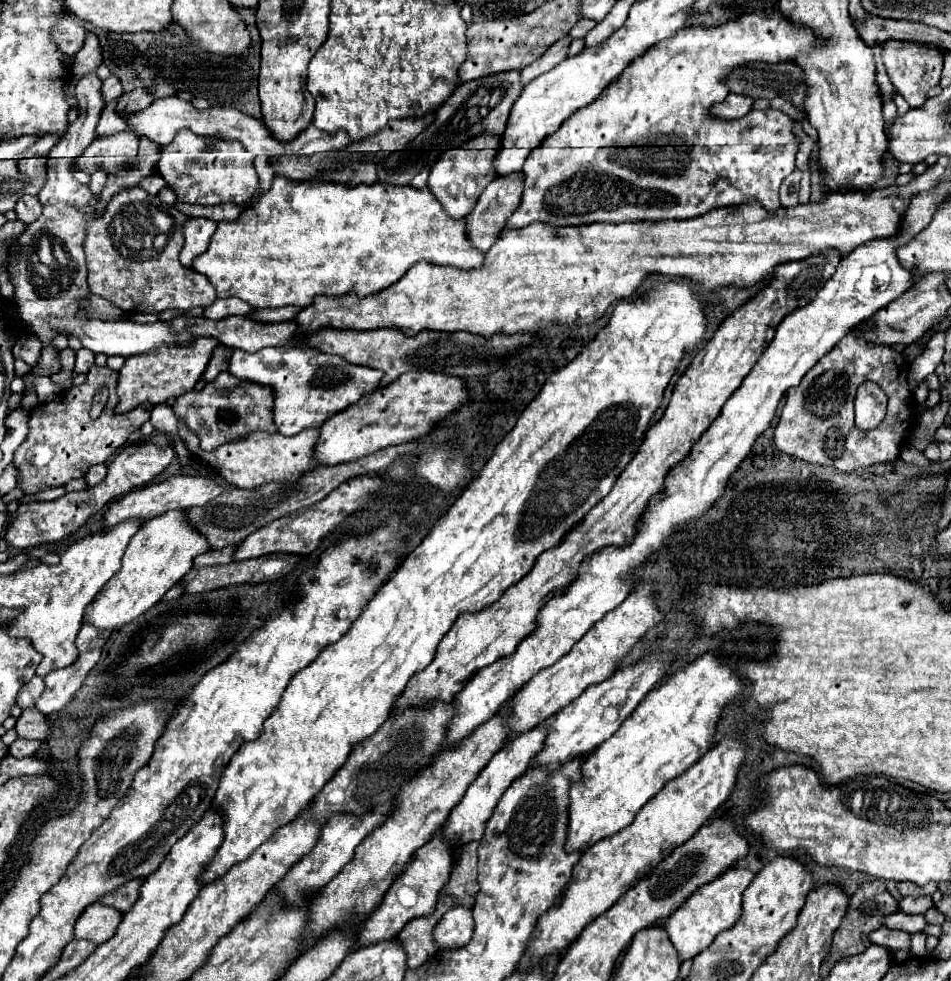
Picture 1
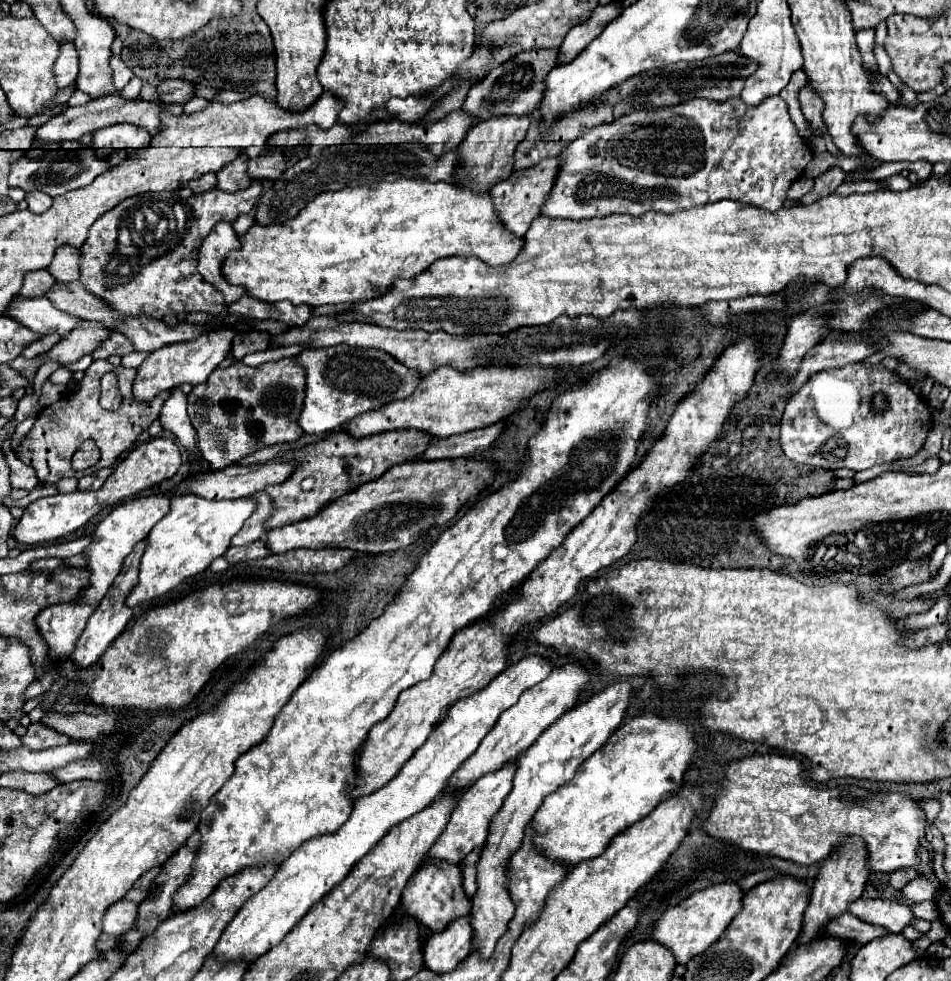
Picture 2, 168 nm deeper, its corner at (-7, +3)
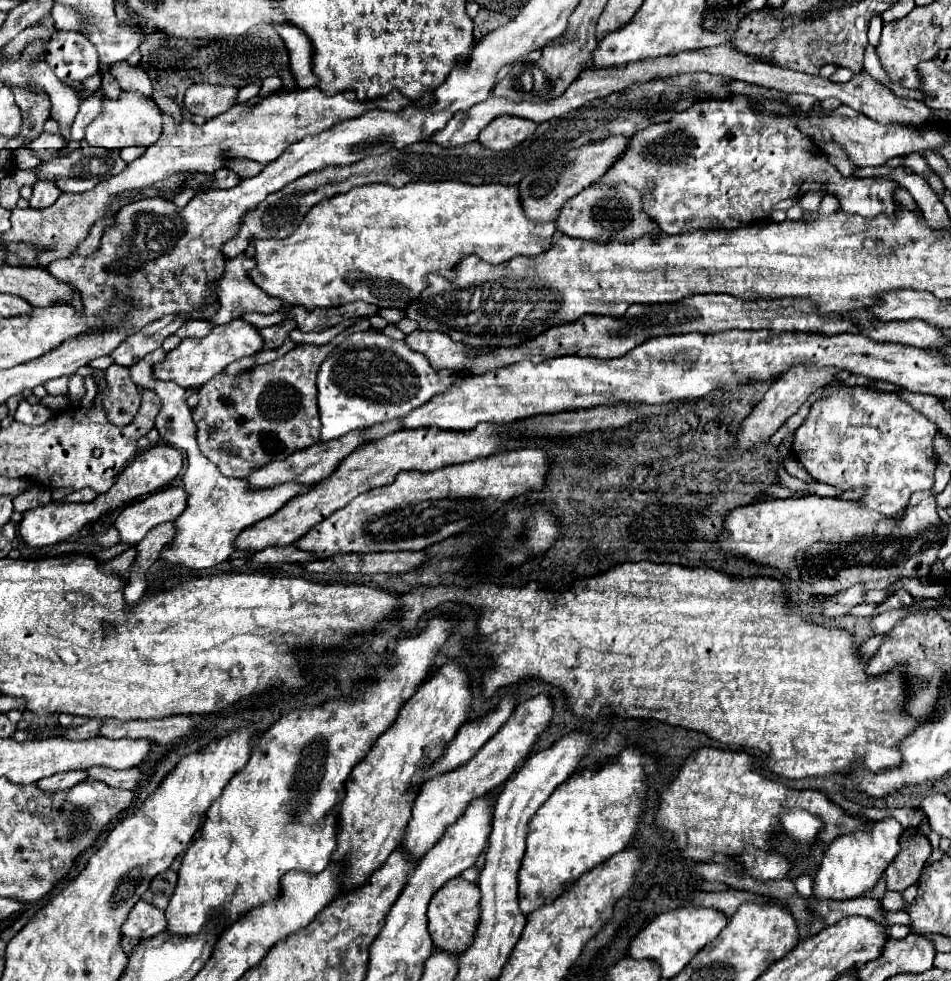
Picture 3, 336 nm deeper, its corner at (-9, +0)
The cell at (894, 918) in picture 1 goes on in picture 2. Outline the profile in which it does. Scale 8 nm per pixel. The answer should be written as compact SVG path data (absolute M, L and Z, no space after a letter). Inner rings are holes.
M858 899L850 905L850 913L866 923L886 927L890 933L902 933L914 921L914 913L908 905L888 899Z

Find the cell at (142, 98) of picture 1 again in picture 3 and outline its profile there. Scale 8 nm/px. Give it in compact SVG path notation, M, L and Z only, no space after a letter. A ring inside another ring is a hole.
M194 84L186 90L184 108L192 114L204 116L206 120L216 118L238 104L238 90L232 86Z

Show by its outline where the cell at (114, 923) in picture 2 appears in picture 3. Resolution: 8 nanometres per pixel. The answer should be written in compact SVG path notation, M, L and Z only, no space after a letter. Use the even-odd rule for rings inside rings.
M140 900L128 920L122 926L122 934L128 938L152 938L156 934L160 934L162 930L166 930L166 916L162 910L158 910L156 906Z

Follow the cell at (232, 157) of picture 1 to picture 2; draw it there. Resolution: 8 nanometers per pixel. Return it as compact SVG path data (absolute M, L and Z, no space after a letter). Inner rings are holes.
M242 153L238 155L232 163L224 165L216 177L218 177L218 183L216 183L216 189L222 189L222 191L228 191L228 193L236 193L236 191L242 191L246 187L250 187L252 179L250 175L246 173L248 169L248 157Z

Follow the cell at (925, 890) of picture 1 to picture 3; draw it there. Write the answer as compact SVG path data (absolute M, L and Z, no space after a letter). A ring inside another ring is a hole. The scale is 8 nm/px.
M908 828L900 836L900 848L900 854L886 868L886 888L902 894L908 886L916 884L932 846L920 828Z

